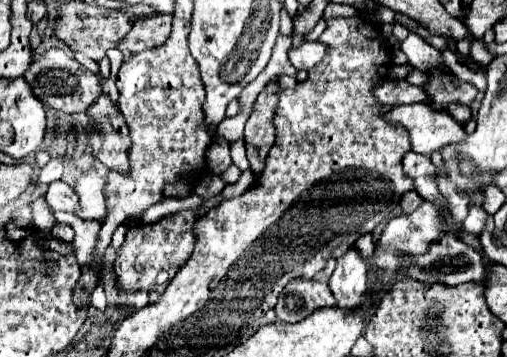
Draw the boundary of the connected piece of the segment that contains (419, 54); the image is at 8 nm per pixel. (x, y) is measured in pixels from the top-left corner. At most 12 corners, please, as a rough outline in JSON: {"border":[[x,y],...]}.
{"border":[[411,32],[401,50],[419,70],[445,68],[441,54]]}

